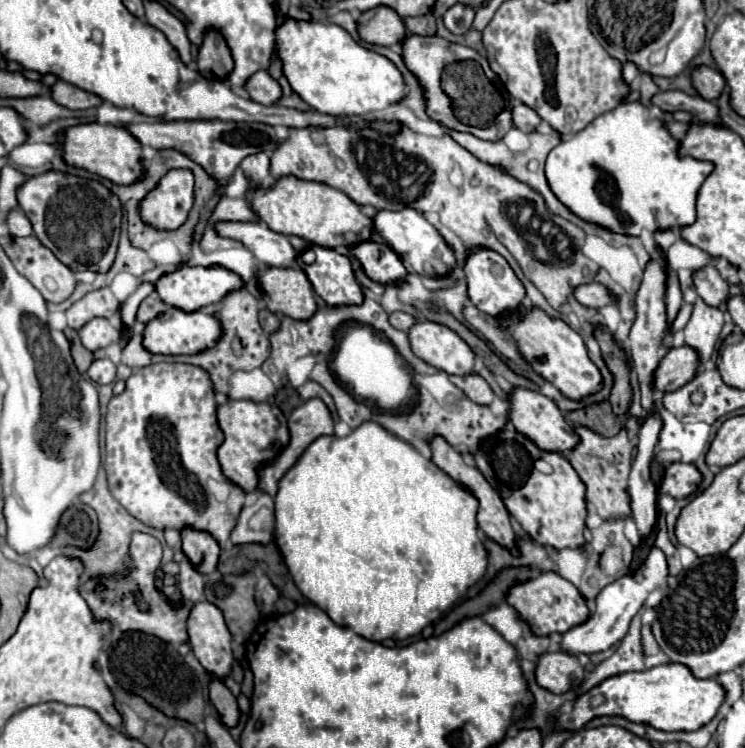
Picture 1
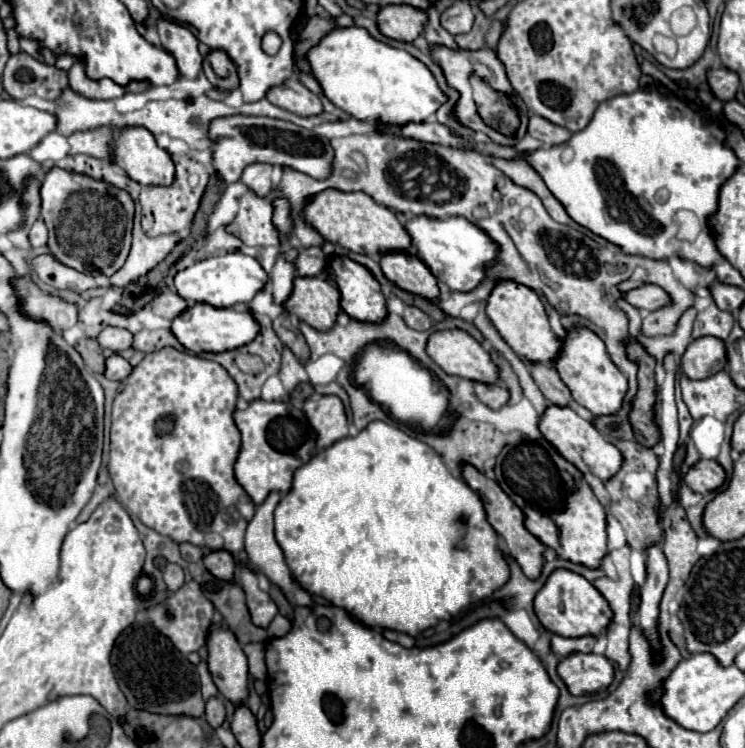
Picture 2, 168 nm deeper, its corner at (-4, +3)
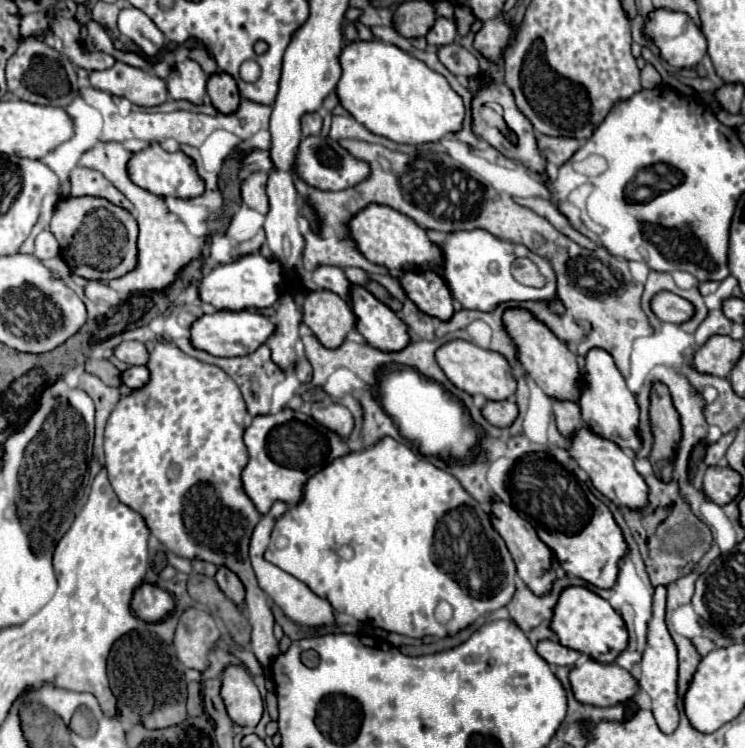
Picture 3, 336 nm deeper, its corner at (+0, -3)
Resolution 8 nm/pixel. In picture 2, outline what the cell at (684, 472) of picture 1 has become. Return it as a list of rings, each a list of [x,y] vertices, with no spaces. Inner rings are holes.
[[[699,460],[685,476],[685,482],[691,486],[693,492],[709,494],[715,492],[725,482],[725,478],[727,474],[717,460]]]

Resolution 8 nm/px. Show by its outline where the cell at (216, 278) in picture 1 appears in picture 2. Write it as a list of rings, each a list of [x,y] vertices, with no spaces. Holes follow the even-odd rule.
[[[239,250],[227,252],[223,256],[211,256],[203,262],[195,262],[185,270],[177,272],[175,288],[179,296],[187,302],[205,302],[213,308],[229,308],[235,304],[249,304],[259,290],[269,282],[269,274],[257,262],[257,258],[247,256]]]

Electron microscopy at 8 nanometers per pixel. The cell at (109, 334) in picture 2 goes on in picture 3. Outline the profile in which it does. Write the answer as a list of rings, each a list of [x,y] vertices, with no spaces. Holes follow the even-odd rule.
[[[135,340],[121,342],[119,346],[113,348],[113,354],[115,354],[115,358],[119,358],[121,362],[127,362],[129,366],[133,366],[133,364],[145,364],[147,358],[149,358],[147,348],[141,342],[135,342]]]

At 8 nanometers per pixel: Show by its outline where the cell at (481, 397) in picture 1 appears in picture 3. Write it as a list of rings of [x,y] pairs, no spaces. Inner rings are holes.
[[[511,398],[509,400],[501,400],[501,402],[487,400],[487,404],[483,406],[481,414],[493,426],[505,428],[505,426],[509,426],[517,418],[517,406],[515,406],[515,402]]]

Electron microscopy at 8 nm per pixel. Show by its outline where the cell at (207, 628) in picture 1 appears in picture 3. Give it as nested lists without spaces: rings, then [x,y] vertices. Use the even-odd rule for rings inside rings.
[[[227,666],[221,674],[221,698],[227,714],[239,726],[255,728],[263,714],[263,698],[253,678],[241,666]]]

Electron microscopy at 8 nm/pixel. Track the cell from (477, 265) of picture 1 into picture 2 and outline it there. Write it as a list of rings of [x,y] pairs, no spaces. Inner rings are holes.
[[[511,280],[499,282],[487,300],[487,316],[491,318],[503,340],[515,350],[515,354],[525,358],[527,362],[555,362],[559,358],[563,340],[551,330],[545,306],[531,288],[515,284]]]

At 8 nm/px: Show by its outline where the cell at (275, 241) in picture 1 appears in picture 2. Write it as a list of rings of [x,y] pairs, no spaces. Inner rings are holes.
[[[303,248],[299,254],[299,276],[323,274],[329,264],[329,256],[321,248]]]

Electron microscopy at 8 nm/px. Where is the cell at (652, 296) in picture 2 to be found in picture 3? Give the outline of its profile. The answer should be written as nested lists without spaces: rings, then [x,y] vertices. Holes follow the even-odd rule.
[[[659,292],[651,300],[651,310],[661,322],[681,324],[693,316],[693,306],[673,292]]]

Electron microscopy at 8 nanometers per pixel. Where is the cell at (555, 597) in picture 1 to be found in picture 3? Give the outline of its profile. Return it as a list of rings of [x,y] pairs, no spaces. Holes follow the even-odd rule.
[[[567,586],[561,590],[555,614],[551,616],[551,630],[563,646],[589,654],[597,662],[613,662],[627,646],[627,628],[623,618],[607,600],[593,594],[585,586]]]

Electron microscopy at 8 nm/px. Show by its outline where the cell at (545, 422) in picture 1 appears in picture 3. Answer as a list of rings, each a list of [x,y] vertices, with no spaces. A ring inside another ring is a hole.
[[[585,426],[577,428],[575,434],[571,434],[571,444],[567,454],[579,464],[581,470],[585,470],[593,482],[593,486],[607,496],[613,504],[617,506],[625,506],[625,508],[643,508],[647,504],[647,484],[643,480],[643,476],[635,470],[633,460],[623,454],[623,450],[619,446],[615,446],[613,442],[599,438],[597,434],[591,434],[591,430],[587,430]]]

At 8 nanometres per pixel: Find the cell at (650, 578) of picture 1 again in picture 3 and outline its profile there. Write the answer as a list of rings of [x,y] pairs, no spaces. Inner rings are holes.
[[[541,640],[535,650],[545,662],[555,664],[555,666],[573,666],[581,658],[581,654],[577,650],[565,648],[563,644],[559,644],[555,640]]]

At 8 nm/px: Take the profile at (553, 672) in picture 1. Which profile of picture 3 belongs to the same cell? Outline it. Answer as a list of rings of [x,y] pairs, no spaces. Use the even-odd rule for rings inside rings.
[[[587,660],[569,672],[575,700],[591,706],[613,706],[633,698],[639,690],[637,680],[617,664]]]

